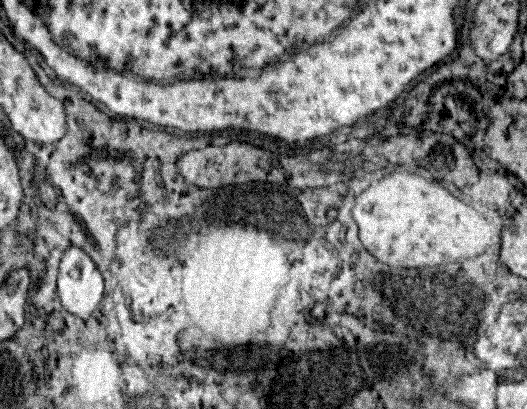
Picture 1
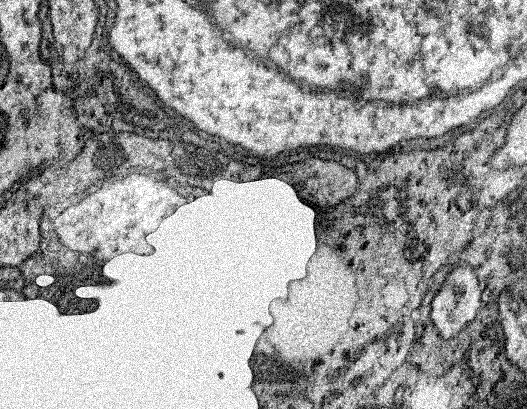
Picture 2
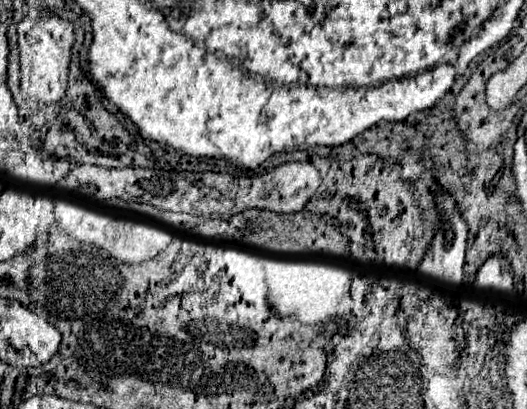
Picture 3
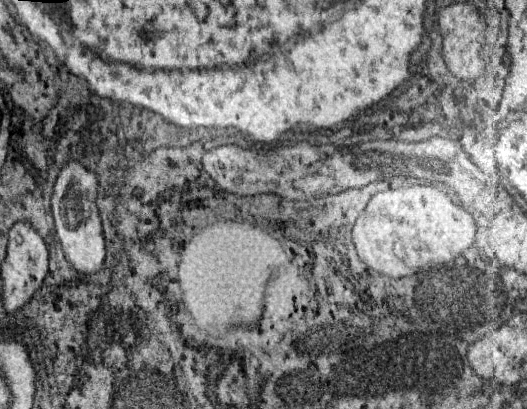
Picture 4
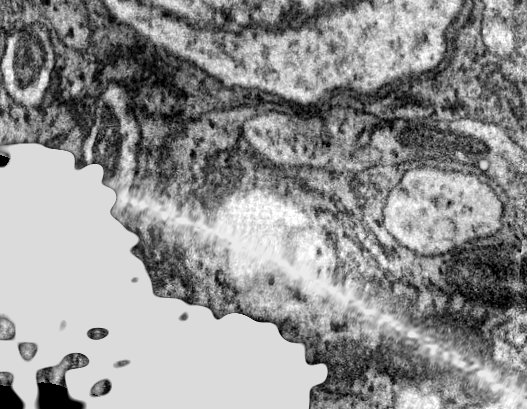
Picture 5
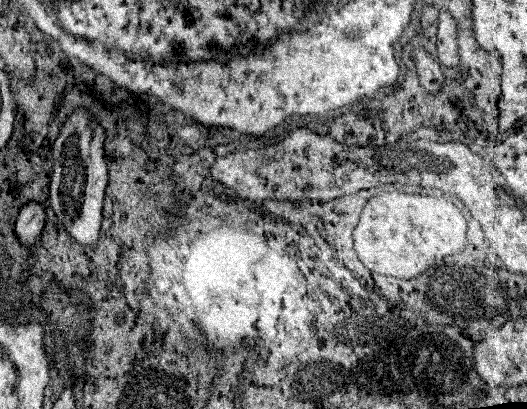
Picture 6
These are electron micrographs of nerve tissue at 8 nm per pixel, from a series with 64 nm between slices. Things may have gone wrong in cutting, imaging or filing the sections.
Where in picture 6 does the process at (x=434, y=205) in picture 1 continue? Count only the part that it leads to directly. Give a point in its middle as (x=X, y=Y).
(x=400, y=235)

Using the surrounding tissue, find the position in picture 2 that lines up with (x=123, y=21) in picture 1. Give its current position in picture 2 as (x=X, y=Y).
(x=437, y=48)

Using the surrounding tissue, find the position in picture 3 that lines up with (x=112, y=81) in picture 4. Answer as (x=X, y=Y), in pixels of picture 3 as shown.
(x=411, y=93)

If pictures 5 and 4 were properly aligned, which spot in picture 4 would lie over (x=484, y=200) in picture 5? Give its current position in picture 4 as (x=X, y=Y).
(x=452, y=218)

